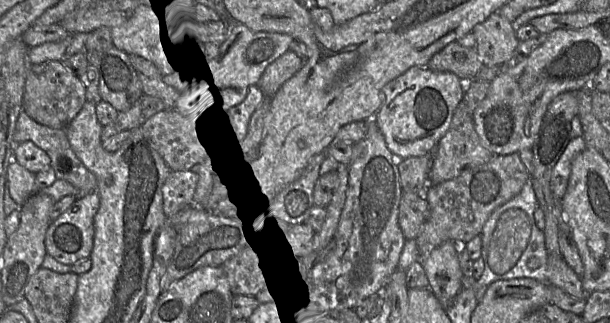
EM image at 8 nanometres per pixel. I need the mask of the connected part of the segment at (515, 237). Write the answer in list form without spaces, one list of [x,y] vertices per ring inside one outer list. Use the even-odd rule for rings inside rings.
[[[530,180],[523,186],[519,194],[505,204],[496,208],[483,226],[481,231],[482,257],[484,271],[475,284],[488,287],[498,280],[510,280],[516,278],[533,278],[541,282],[547,282],[547,256],[544,230],[540,230],[535,223],[534,213],[539,204]],[[536,257],[540,260],[540,266],[530,269],[528,260]]]

